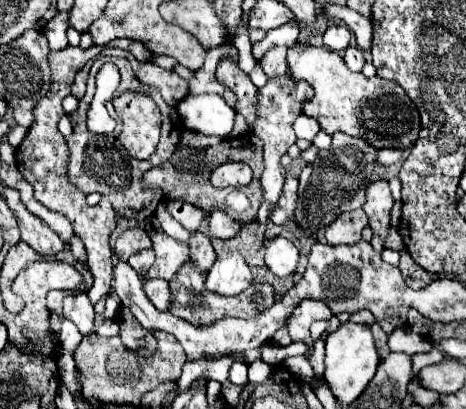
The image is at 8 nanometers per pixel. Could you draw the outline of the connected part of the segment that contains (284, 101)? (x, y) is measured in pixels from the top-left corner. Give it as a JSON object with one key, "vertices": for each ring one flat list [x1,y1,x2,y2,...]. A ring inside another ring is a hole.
{"vertices":[[288,77,268,81,262,89,258,89,258,119,252,133,260,137,264,143,264,171,260,177,260,185,262,185,262,201,268,203,270,207,268,211,274,211,282,193,284,179,286,179,286,169,280,165,280,159,288,151,288,147,296,143,292,123,302,113,302,103,310,99,310,95,314,95,314,91,308,83,294,83]]}

